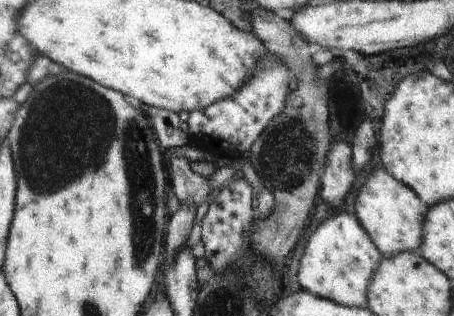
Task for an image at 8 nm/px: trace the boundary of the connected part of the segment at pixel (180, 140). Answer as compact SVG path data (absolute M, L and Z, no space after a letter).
M141 104L144 114L152 121L152 128L160 141L161 148L168 152L190 144L188 135L181 130L179 114L171 110L159 109Z

